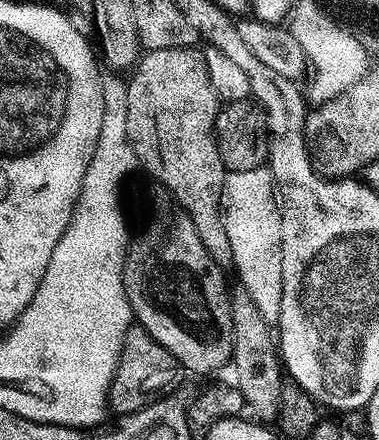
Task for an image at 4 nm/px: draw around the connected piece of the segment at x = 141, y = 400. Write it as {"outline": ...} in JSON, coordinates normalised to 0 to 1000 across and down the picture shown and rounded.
{"outline":[[[367,739],[338,745],[327,782],[311,811],[311,830],[301,839],[296,873],[285,886],[285,920],[309,945],[356,943],[398,916],[467,886],[464,868],[480,855],[475,825],[385,748]]]}

